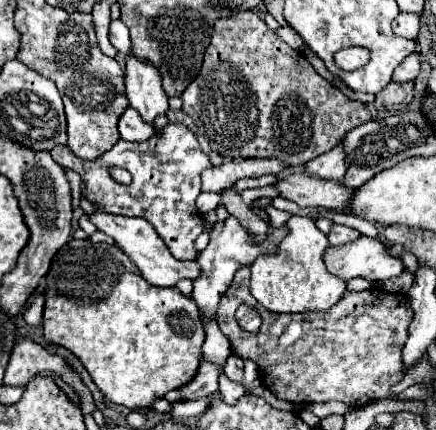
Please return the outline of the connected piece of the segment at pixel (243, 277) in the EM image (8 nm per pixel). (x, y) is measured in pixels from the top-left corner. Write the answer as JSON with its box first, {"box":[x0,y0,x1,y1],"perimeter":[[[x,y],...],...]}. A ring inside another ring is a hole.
{"box":[219,267,413,407],"perimeter":[[[241,267],[219,303],[219,329],[231,341],[233,353],[243,359],[251,359],[259,367],[259,377],[263,385],[281,401],[303,401],[303,403],[323,403],[323,401],[343,401],[351,407],[363,407],[373,399],[391,397],[391,387],[397,385],[405,375],[403,365],[403,345],[407,341],[407,327],[413,319],[413,311],[403,293],[379,293],[377,291],[345,291],[343,299],[331,307],[331,311],[311,311],[307,315],[275,315],[273,311],[263,311],[257,299],[249,291],[249,267]],[[237,305],[253,305],[263,323],[259,333],[251,335],[239,327],[235,321]]]}

